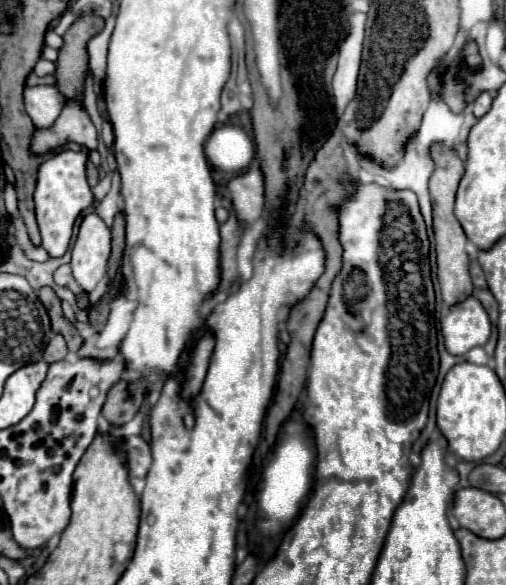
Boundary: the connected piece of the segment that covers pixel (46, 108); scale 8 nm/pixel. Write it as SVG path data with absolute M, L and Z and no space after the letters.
M33 85L25 89L25 109L35 127L49 127L63 109L63 99L53 85Z

